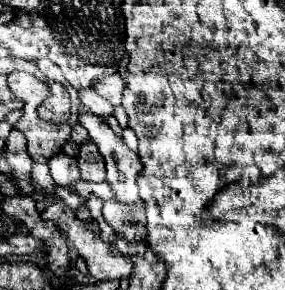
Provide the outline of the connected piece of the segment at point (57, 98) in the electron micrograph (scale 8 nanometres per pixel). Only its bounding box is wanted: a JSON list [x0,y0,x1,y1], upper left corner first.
[38,82,69,125]

